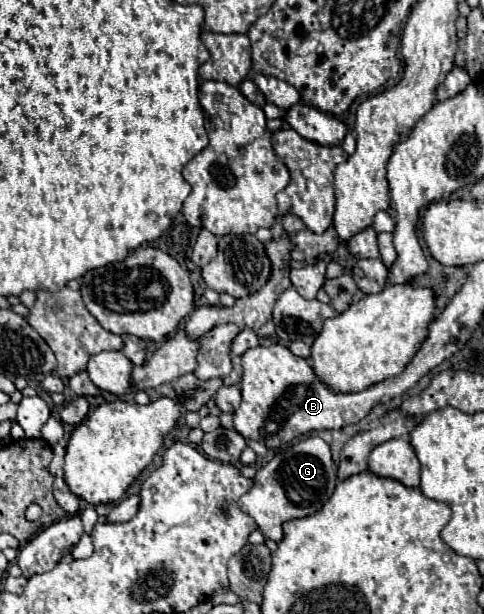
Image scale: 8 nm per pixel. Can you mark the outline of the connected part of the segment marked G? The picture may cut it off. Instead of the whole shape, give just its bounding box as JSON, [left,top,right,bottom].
[237,436,337,542]

